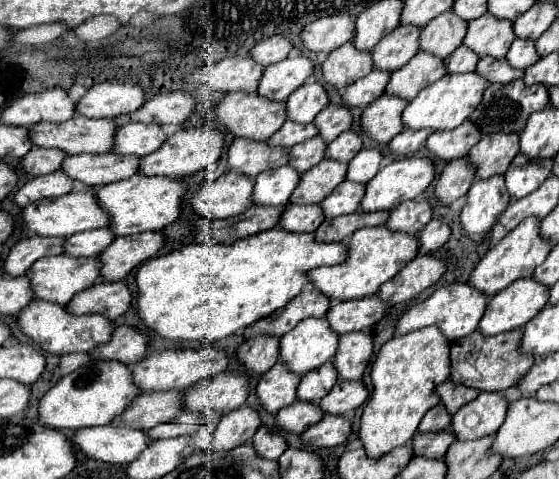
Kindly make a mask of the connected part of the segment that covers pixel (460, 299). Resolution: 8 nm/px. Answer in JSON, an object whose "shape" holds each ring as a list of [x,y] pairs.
{"shape":[[[450,283],[450,285],[444,285],[444,287],[436,289],[426,301],[422,301],[418,305],[412,305],[408,309],[408,313],[404,313],[400,317],[400,321],[396,325],[396,335],[404,335],[404,333],[414,331],[414,329],[436,325],[446,335],[448,341],[462,339],[464,335],[470,335],[472,331],[476,331],[486,307],[488,307],[486,293],[478,291],[476,287],[472,287],[468,283]]]}

